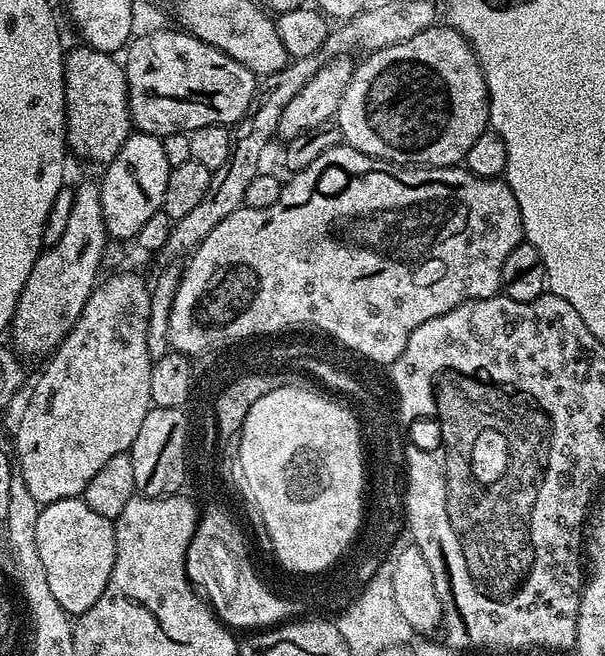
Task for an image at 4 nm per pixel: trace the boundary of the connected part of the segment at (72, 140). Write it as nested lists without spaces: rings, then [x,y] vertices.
[[[79,46],[67,53],[66,56],[66,85],[62,105],[62,124],[66,129],[66,144],[77,158],[83,158],[90,152],[90,162],[107,162],[116,156],[117,150],[126,142],[133,131],[132,121],[128,113],[127,78],[123,67],[112,61],[113,57],[106,52],[97,52],[95,48]]]

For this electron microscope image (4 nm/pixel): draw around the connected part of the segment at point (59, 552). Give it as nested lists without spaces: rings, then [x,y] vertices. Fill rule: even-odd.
[[[83,499],[59,500],[45,504],[35,513],[34,542],[46,570],[50,593],[69,614],[90,610],[106,590],[116,557],[116,530],[113,521],[94,514]]]

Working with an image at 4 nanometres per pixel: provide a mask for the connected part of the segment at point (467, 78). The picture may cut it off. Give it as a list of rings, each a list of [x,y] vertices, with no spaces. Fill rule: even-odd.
[[[429,26],[422,29],[412,38],[399,40],[392,46],[379,48],[377,52],[367,53],[363,57],[365,60],[361,64],[357,63],[353,67],[347,84],[343,92],[340,93],[340,103],[336,105],[334,124],[339,129],[343,143],[349,148],[358,150],[362,154],[368,154],[376,159],[391,160],[393,164],[401,166],[423,166],[426,168],[451,168],[459,165],[467,157],[470,146],[478,142],[478,138],[489,127],[488,122],[488,87],[482,66],[478,62],[476,52],[472,45],[468,43],[466,37],[456,28],[441,26]]]

